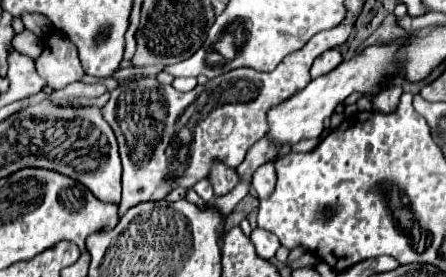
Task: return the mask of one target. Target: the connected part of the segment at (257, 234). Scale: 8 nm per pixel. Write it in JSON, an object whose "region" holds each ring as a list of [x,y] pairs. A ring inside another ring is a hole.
{"region":[[[255,228],[251,232],[251,242],[253,242],[255,250],[259,252],[259,256],[263,256],[265,260],[273,258],[279,248],[279,240],[275,240],[275,236],[271,236],[271,232],[267,232],[263,228]]]}

